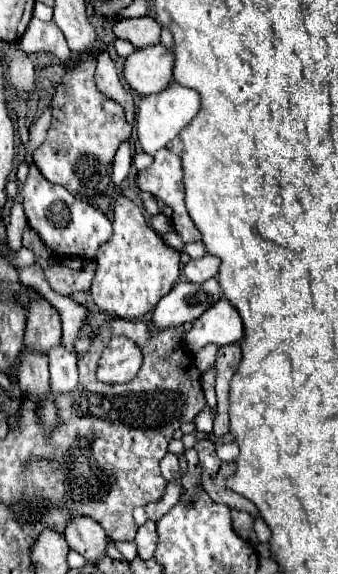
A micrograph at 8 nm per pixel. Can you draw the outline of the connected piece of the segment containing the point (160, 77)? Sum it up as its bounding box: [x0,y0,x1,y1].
[124,44,174,96]

